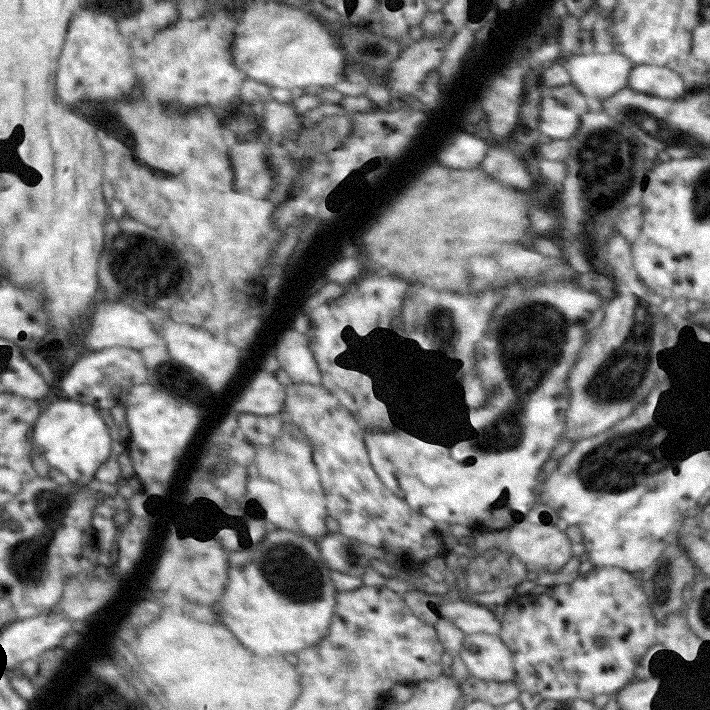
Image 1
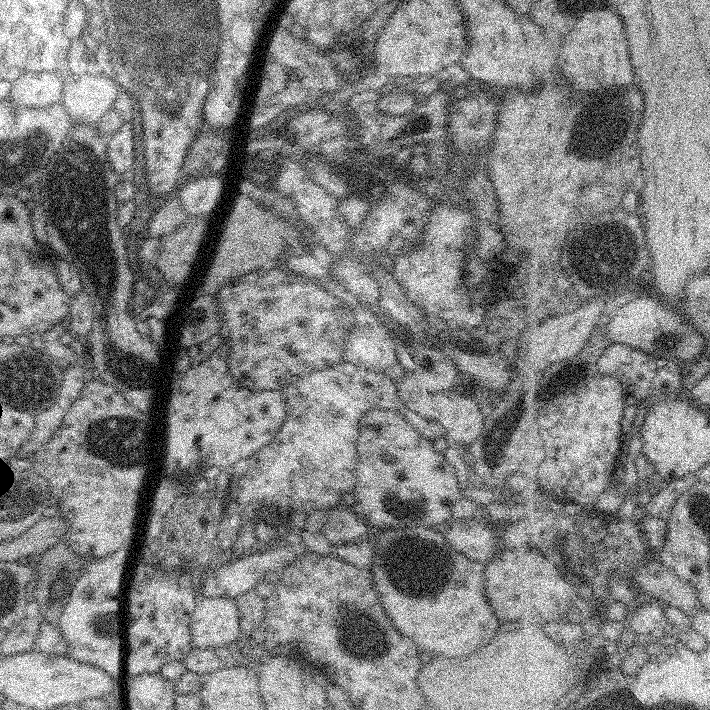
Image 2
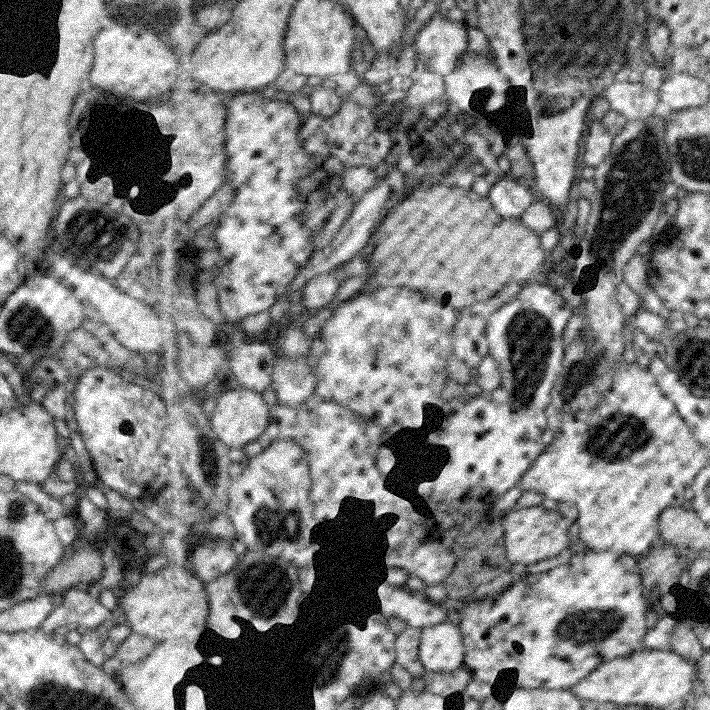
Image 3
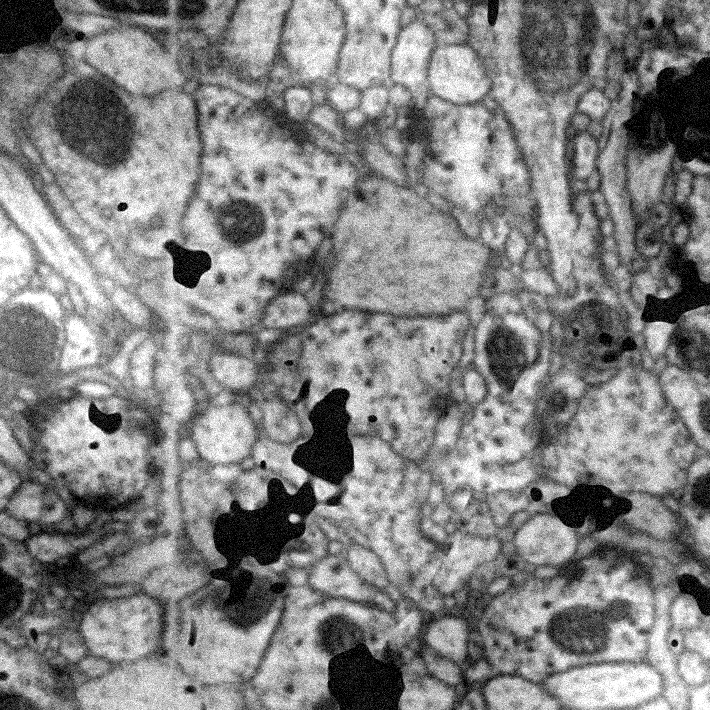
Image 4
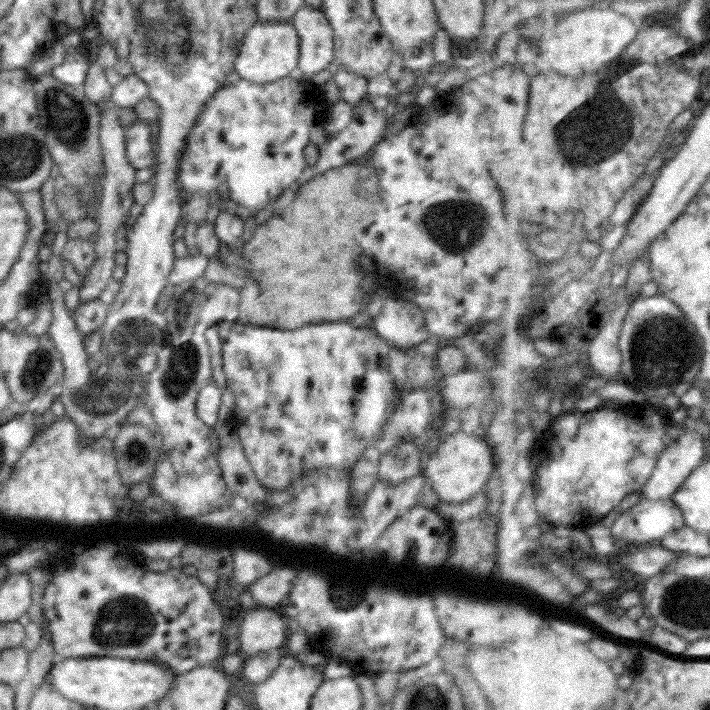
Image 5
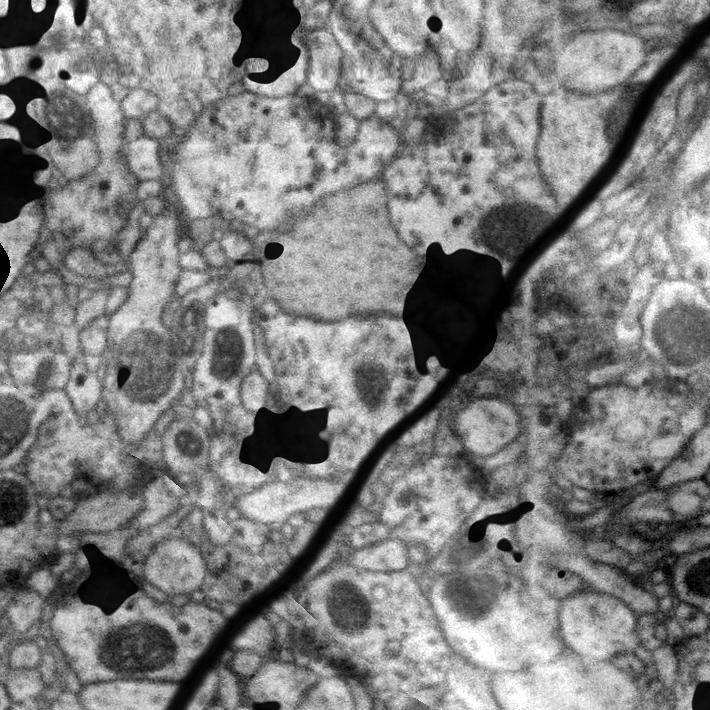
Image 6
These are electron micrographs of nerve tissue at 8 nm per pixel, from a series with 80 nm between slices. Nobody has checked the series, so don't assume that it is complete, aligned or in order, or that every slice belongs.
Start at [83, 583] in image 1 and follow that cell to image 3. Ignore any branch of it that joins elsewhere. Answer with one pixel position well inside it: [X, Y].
[87, 565]

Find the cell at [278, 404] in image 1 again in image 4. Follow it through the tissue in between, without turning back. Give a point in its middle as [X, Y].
[222, 435]

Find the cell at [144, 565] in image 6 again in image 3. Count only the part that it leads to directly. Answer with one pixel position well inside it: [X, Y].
[536, 537]

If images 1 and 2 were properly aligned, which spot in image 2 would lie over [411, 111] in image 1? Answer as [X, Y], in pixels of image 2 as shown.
[306, 106]

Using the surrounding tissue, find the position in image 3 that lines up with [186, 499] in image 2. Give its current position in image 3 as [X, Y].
[483, 527]

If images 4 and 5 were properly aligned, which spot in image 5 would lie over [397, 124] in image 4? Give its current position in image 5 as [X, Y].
[323, 108]

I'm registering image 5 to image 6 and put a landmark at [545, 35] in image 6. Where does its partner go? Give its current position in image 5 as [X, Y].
[538, 14]

